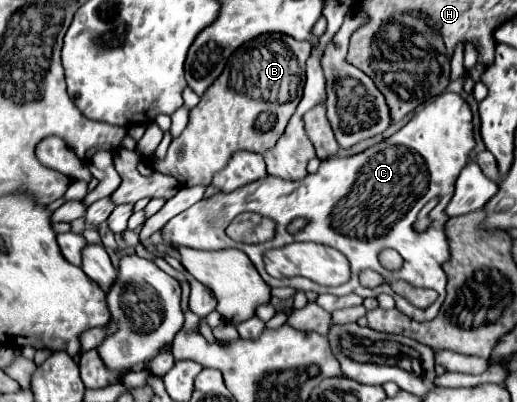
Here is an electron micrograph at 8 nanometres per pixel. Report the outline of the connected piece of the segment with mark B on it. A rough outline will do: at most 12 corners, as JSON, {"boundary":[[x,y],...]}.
{"boundary":[[241,45],[153,171],[207,187],[265,153],[303,97],[311,45]]}

